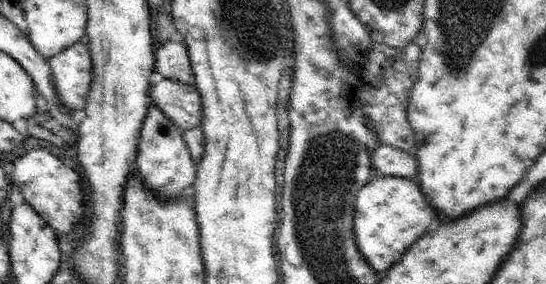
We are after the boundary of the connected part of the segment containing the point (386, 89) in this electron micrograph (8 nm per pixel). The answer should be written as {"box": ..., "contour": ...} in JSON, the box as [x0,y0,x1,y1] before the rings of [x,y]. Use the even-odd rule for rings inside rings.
{"box":[360,42,421,150],"contour":[[[414,42],[402,50],[394,50],[382,43],[370,46],[364,64],[363,88],[360,95],[362,112],[366,116],[366,126],[378,132],[378,142],[400,150],[410,150],[414,140],[414,130],[408,120],[408,105],[412,87],[418,82],[421,52]]]}

